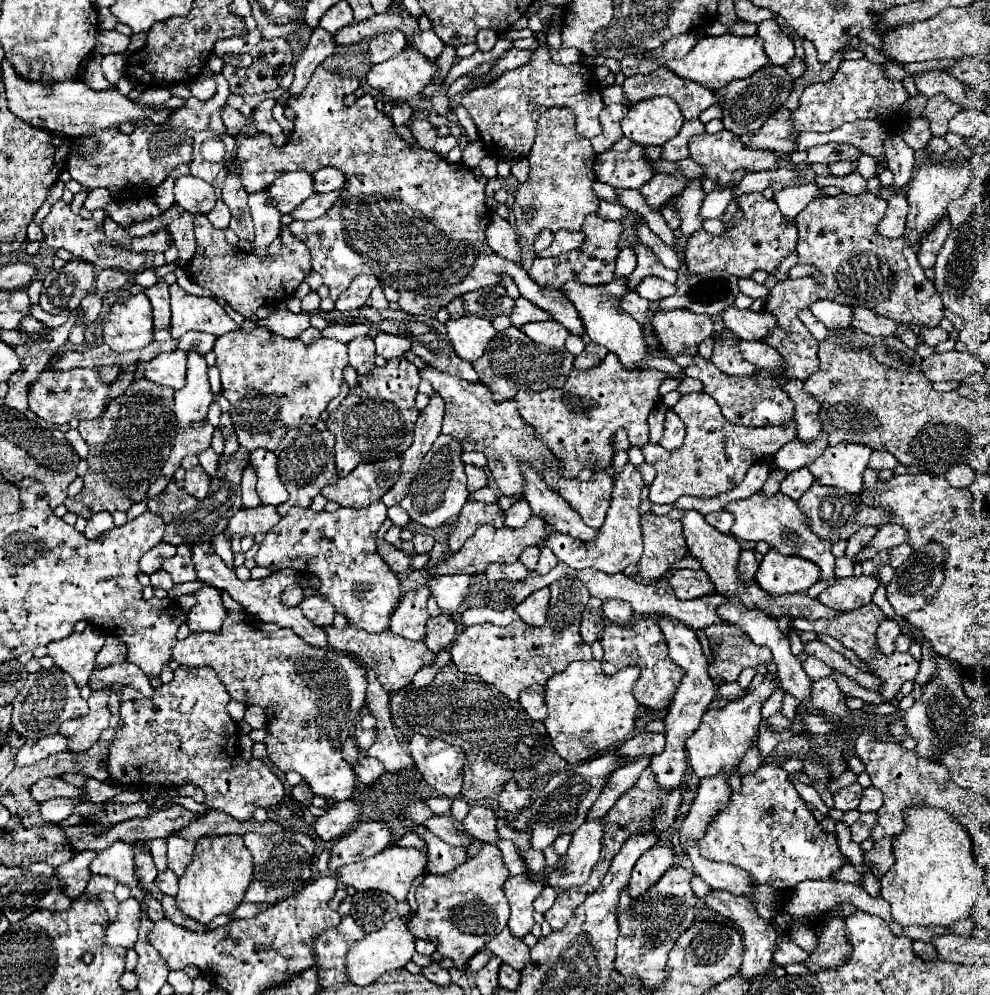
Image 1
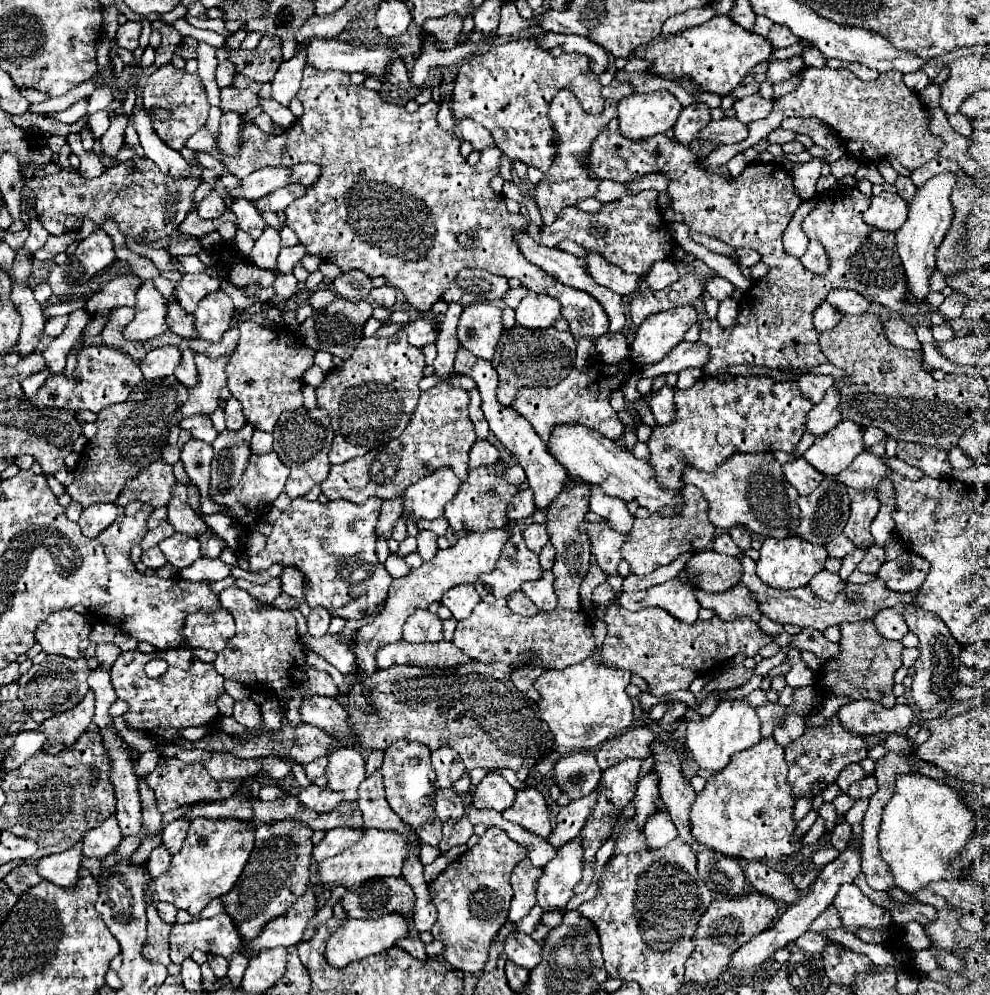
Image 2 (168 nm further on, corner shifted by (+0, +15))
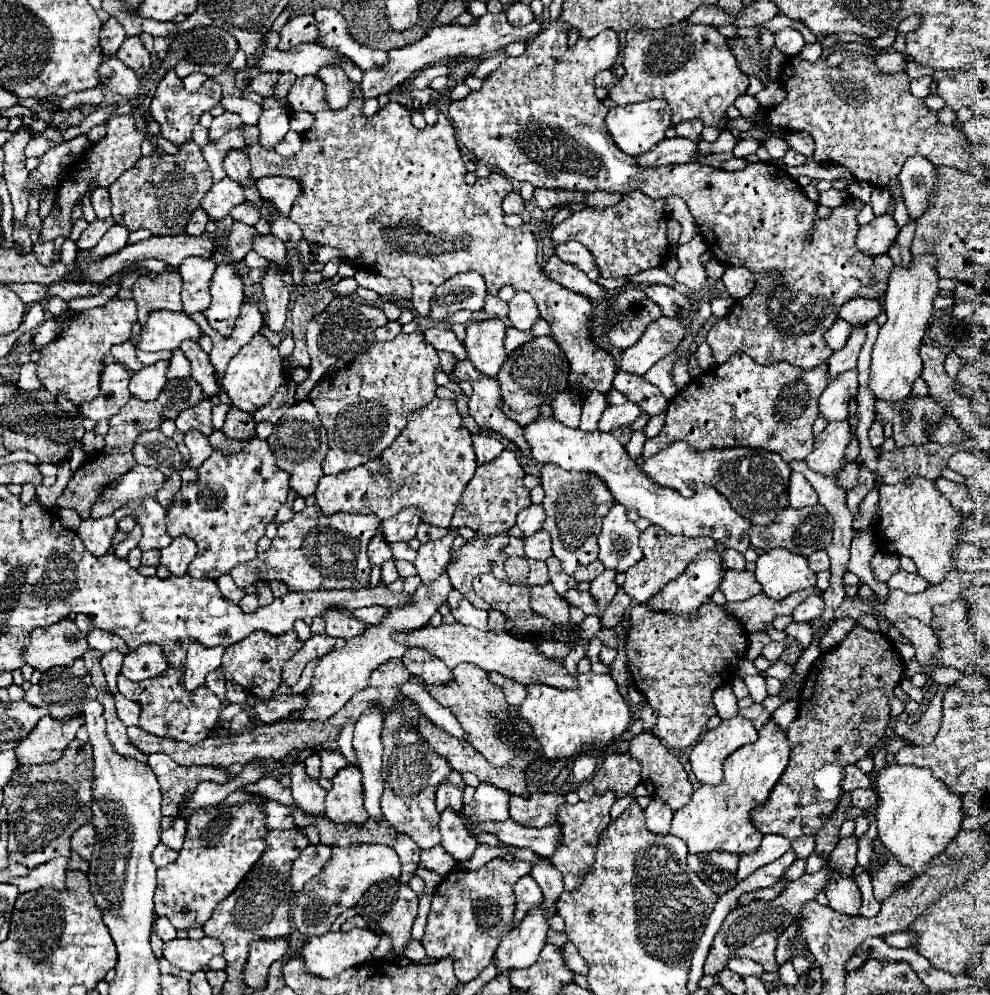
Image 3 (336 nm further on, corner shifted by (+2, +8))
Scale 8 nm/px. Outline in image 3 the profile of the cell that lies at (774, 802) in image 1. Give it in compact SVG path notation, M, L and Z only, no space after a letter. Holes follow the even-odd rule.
M768 722L758 732L758 740L754 744L738 748L724 760L724 778L720 784L702 784L692 794L690 802L674 814L672 834L682 838L694 854L720 850L744 856L756 852L764 834L756 830L750 812L770 798L772 788L788 764L788 754L790 748L786 734L774 722Z

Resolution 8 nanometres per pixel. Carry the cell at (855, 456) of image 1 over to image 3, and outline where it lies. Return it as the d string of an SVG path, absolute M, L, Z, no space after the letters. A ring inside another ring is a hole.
M848 422L828 424L826 430L816 438L814 452L804 460L810 470L824 476L832 476L844 468L846 448L850 444L850 426Z

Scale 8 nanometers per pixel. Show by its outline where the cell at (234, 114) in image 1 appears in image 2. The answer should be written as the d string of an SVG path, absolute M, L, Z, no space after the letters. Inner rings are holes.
M224 113L222 123L218 129L218 149L222 155L236 155L240 147L240 127L242 115L238 113Z

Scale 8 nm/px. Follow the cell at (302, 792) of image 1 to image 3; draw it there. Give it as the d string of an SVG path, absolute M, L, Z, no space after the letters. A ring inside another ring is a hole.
M324 750L318 756L320 756L320 776L324 776L328 780L338 772L338 768L348 766L346 758L340 752L336 752L336 750Z

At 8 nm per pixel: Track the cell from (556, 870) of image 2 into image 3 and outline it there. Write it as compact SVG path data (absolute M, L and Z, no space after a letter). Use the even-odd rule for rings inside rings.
M544 902L530 908L528 916L520 922L520 926L512 928L502 938L496 950L498 972L506 972L510 968L528 968L536 962L540 950L546 944L546 932L550 930L548 920L556 912L556 904L546 906Z

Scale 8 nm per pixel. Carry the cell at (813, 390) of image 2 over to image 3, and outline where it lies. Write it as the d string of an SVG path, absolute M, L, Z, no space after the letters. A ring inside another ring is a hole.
M866 328L852 330L846 346L838 352L834 352L828 360L828 384L832 384L842 372L856 368L856 358L866 340Z

